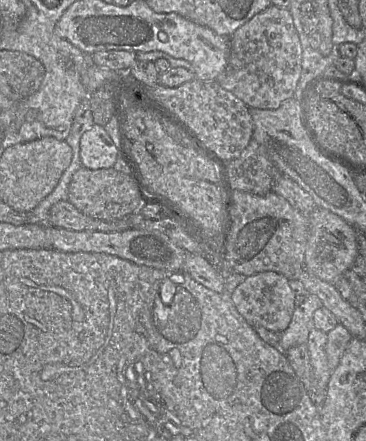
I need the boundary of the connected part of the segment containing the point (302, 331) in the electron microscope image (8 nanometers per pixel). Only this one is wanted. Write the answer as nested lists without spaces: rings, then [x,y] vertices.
[[[310,294],[295,308],[288,328],[280,334],[279,350],[281,352],[307,342],[310,331],[315,328],[314,312],[322,306],[322,301],[316,295]]]

